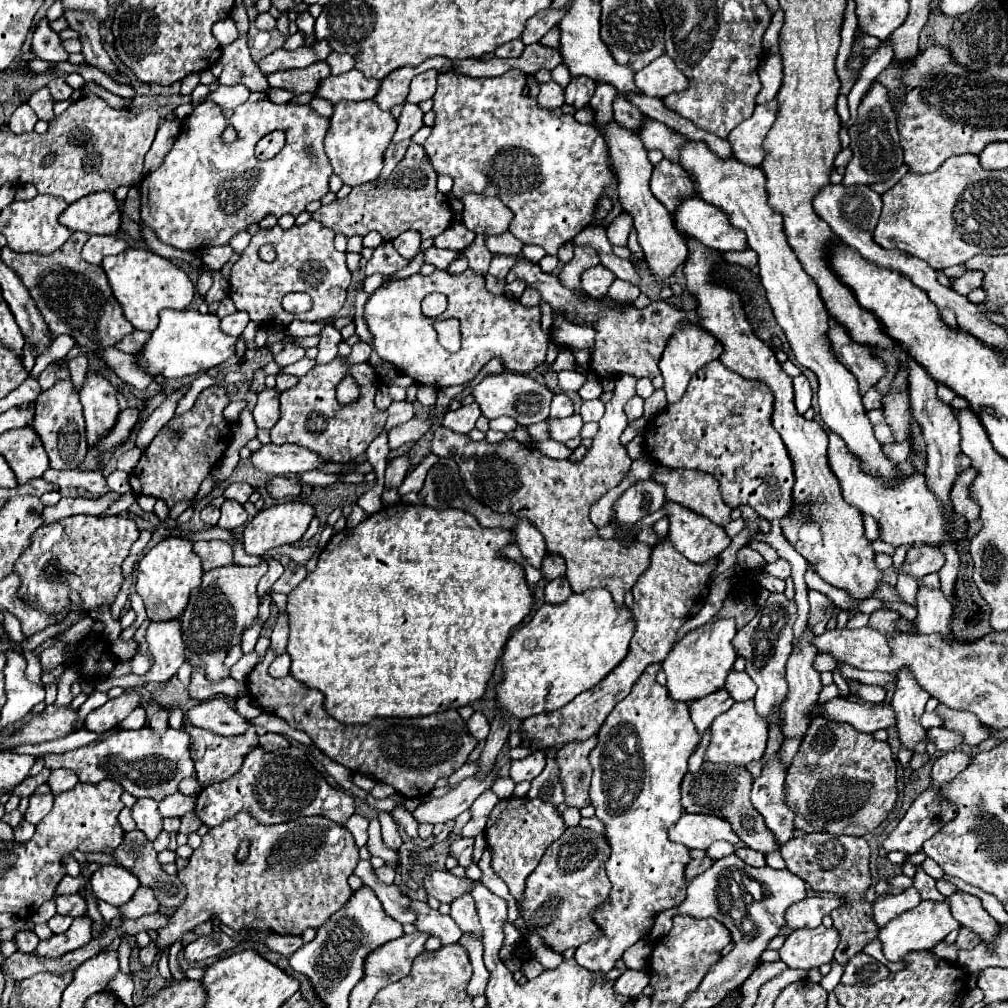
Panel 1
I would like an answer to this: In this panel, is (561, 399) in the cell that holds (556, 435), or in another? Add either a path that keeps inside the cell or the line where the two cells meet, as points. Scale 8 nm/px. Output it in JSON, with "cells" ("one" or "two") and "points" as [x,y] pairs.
{"cells":"two","points":[[550,416],[556,418],[565,418],[570,417],[574,413]]}

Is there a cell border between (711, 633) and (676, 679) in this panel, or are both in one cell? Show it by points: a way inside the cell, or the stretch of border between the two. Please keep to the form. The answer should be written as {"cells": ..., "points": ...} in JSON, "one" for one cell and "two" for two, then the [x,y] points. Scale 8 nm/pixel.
{"cells":"one","points":[[701,657]]}

